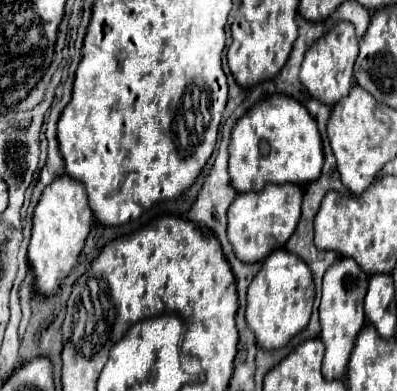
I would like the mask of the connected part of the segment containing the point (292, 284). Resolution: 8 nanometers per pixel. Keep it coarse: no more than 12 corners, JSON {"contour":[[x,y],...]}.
{"contour":[[273,250],[247,290],[247,326],[265,350],[305,330],[307,264]]}

